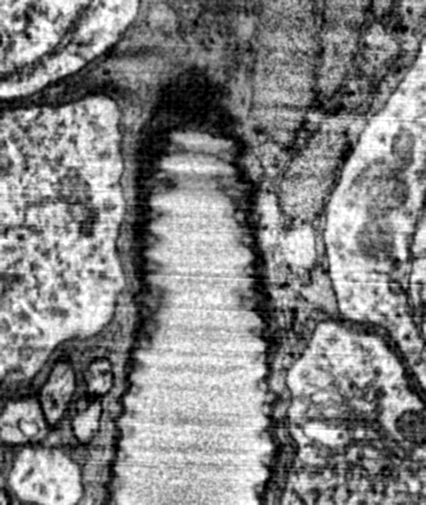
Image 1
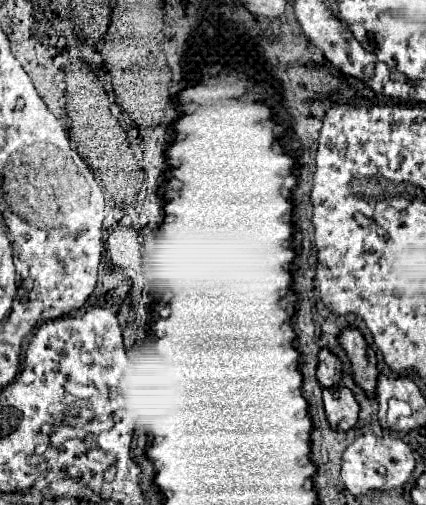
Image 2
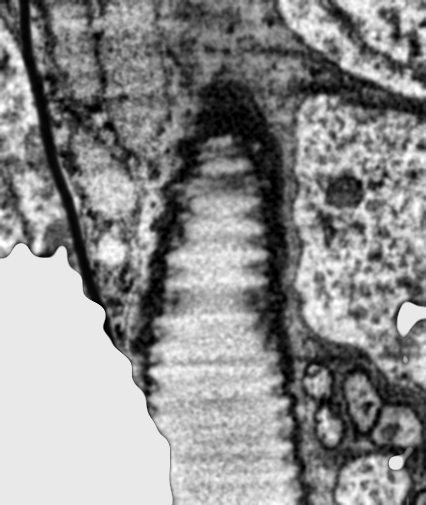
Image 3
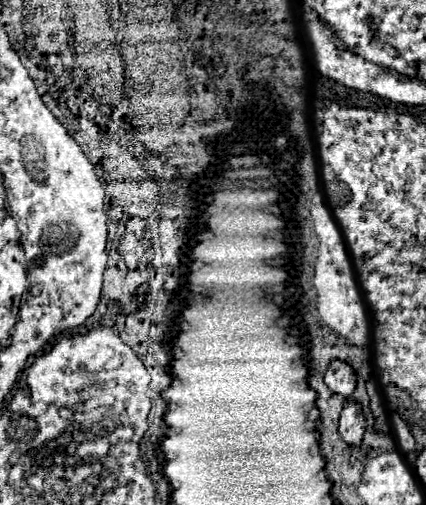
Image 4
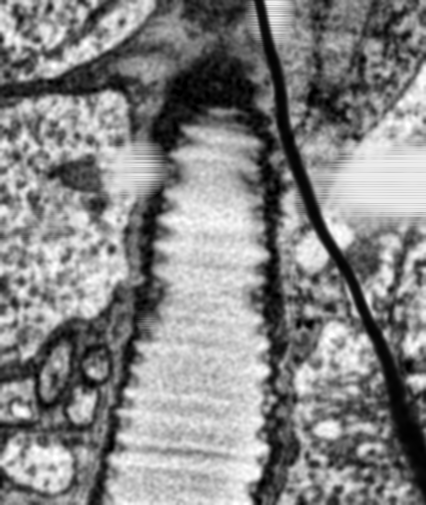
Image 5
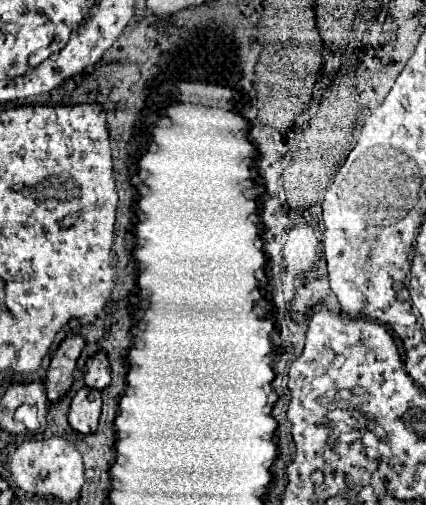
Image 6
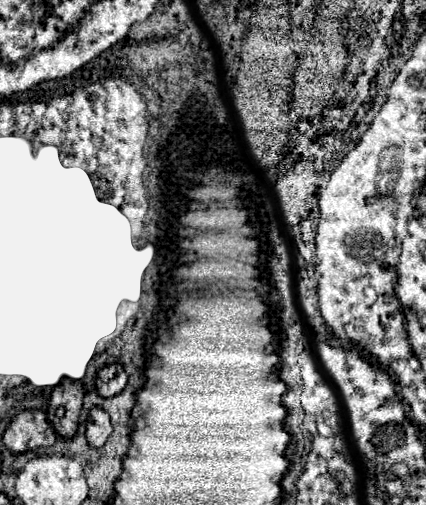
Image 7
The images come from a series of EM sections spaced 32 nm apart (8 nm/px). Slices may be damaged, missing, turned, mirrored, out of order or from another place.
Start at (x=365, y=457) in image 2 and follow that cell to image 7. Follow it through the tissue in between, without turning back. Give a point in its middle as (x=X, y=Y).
(x=53, y=487)

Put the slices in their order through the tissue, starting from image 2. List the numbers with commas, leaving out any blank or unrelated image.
2, 6, 5, 1, 3, 4, 7

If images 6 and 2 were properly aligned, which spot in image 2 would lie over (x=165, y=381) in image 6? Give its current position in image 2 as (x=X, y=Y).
(x=260, y=381)

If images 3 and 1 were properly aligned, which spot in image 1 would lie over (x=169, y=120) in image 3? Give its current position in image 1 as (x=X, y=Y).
(x=249, y=118)

